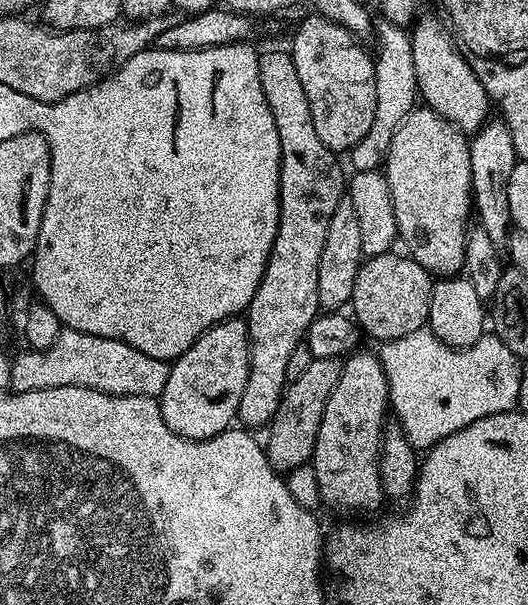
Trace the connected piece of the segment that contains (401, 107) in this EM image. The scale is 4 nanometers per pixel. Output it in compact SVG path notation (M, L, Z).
M382 18L376 24L376 37L378 36L378 52L374 56L374 73L376 74L376 114L372 114L372 130L356 146L351 148L348 153L351 169L354 172L363 172L364 170L379 171L383 167L386 155L390 149L392 138L396 130L408 118L408 114L413 112L419 103L418 83L416 82L416 66L412 62L412 42L410 41L410 32L403 25L393 24L391 20Z

